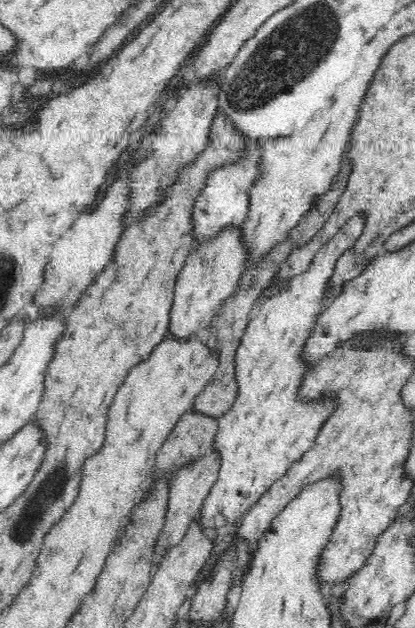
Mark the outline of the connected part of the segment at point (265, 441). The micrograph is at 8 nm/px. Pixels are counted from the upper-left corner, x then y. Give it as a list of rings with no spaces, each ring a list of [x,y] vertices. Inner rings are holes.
[[[352,218],[347,221],[345,225],[342,225],[338,232],[324,243],[319,251],[312,257],[311,263],[308,265],[305,273],[291,277],[286,282],[282,293],[272,296],[267,300],[258,301],[255,307],[250,311],[248,315],[248,322],[246,328],[244,329],[243,335],[240,337],[239,345],[235,350],[234,355],[234,366],[232,367],[232,377],[234,377],[236,383],[236,396],[232,401],[232,406],[217,420],[215,437],[211,444],[216,457],[218,457],[218,468],[216,469],[216,480],[214,481],[207,497],[202,501],[199,511],[196,515],[196,523],[200,527],[200,531],[207,531],[207,529],[217,529],[217,527],[229,527],[235,523],[235,519],[239,519],[247,509],[249,509],[262,495],[265,493],[271,485],[273,485],[280,477],[283,477],[291,464],[297,461],[313,444],[316,433],[323,423],[325,423],[326,417],[331,413],[334,405],[330,401],[315,401],[315,403],[298,403],[296,401],[296,389],[300,386],[304,375],[309,372],[309,367],[306,367],[300,357],[298,357],[299,350],[302,348],[304,339],[308,336],[312,325],[316,322],[316,317],[321,313],[321,309],[325,307],[322,301],[322,291],[324,290],[325,283],[329,281],[329,276],[332,274],[332,269],[334,268],[336,259],[344,252],[349,249],[355,240],[360,236],[360,231],[362,230],[362,219]]]

